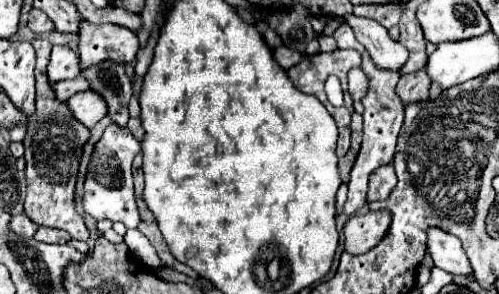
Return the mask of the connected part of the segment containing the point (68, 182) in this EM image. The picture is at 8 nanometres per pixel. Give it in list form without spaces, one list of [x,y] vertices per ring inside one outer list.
[[[45,38],[31,40],[37,52],[37,66],[35,66],[35,80],[37,80],[37,94],[35,94],[35,120],[27,120],[27,130],[23,138],[25,146],[25,160],[27,160],[27,198],[25,198],[25,214],[35,220],[39,226],[59,228],[71,234],[73,240],[89,240],[89,230],[85,226],[83,216],[75,210],[75,184],[79,172],[79,160],[83,152],[83,144],[89,140],[91,132],[71,116],[71,110],[65,102],[57,100],[51,82],[47,80],[47,64],[51,54],[51,42]]]

